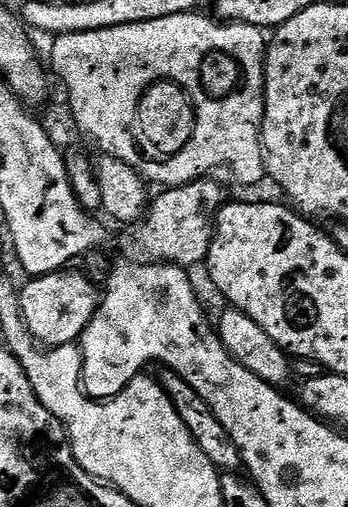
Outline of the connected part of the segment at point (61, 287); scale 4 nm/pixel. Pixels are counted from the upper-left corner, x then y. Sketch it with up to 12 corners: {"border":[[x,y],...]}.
{"border":[[63,269],[21,288],[22,316],[41,346],[77,344],[100,291]]}

